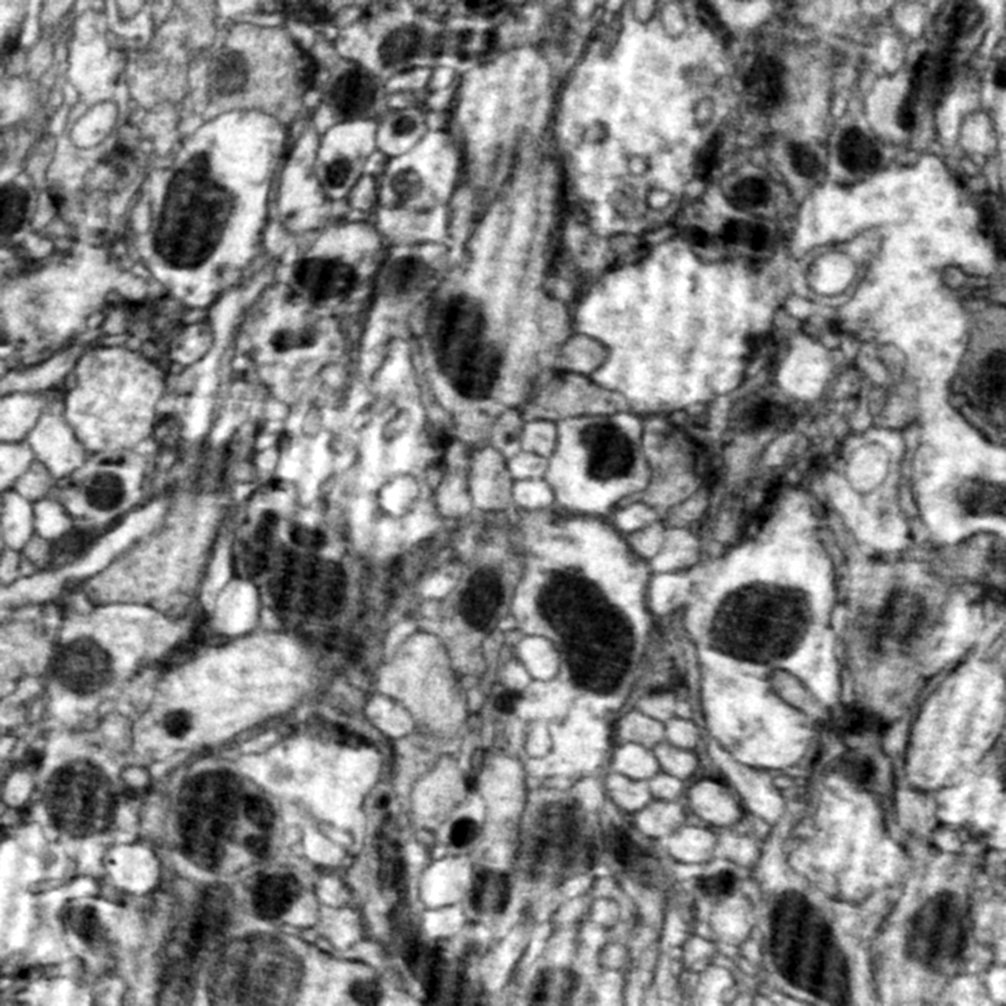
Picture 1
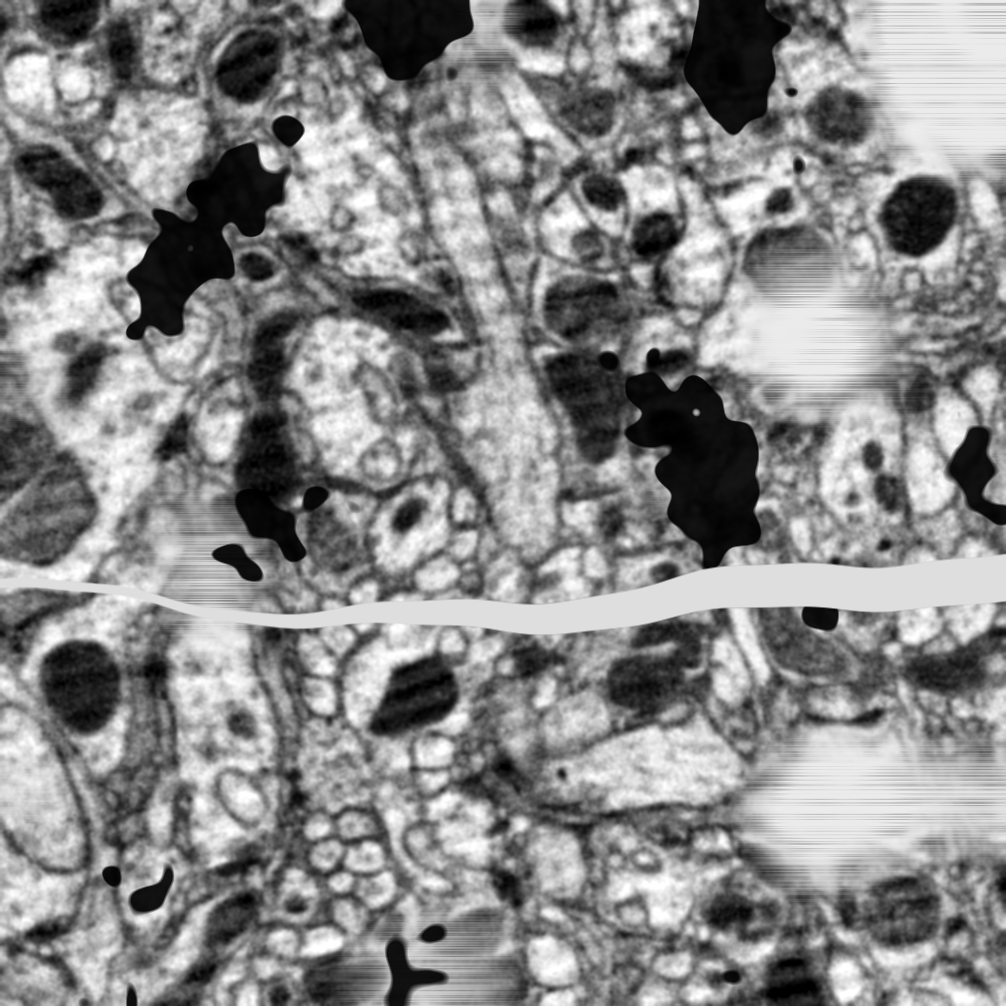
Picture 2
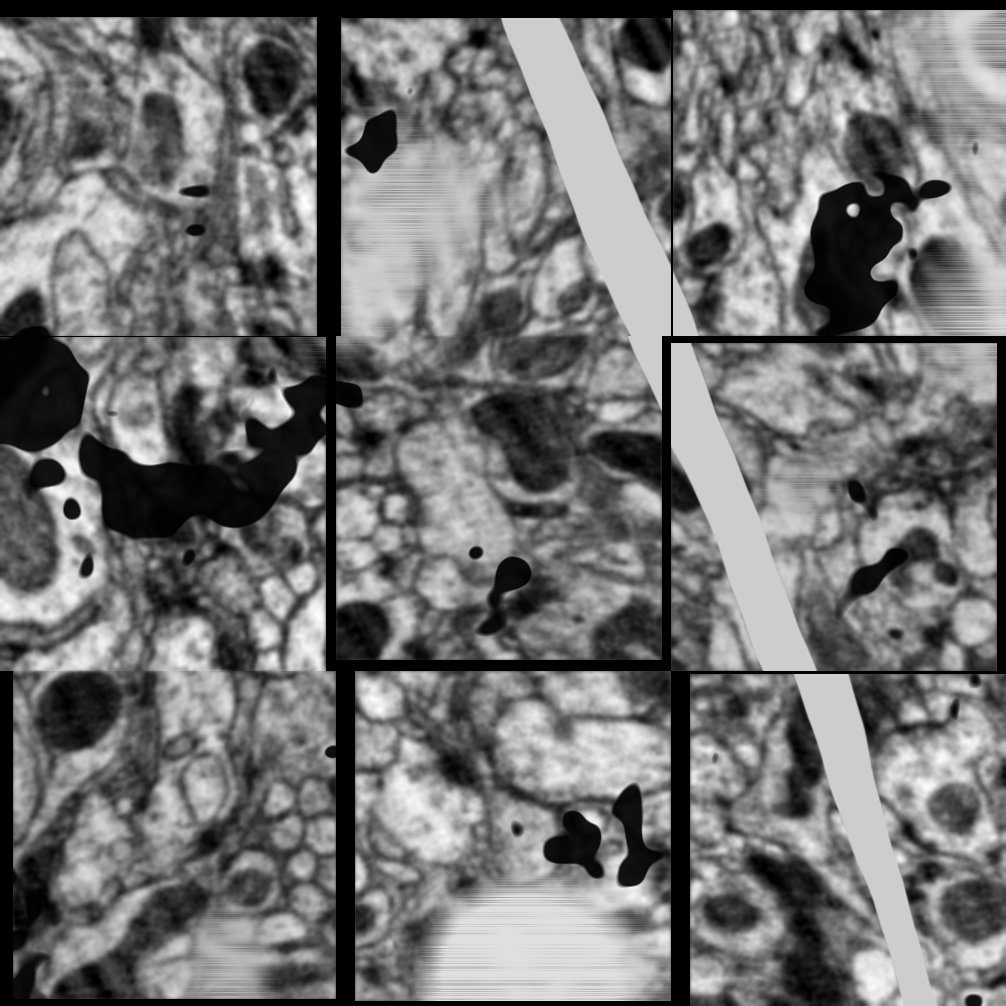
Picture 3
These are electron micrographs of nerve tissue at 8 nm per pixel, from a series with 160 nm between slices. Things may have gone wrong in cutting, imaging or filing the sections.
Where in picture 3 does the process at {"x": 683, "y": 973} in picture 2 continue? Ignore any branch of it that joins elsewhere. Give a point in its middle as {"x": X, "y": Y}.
{"x": 662, "y": 944}

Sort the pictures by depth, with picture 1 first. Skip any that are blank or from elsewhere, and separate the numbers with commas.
1, 2, 3

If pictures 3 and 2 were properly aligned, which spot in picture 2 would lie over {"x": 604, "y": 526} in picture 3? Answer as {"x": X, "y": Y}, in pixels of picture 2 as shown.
{"x": 636, "y": 504}

